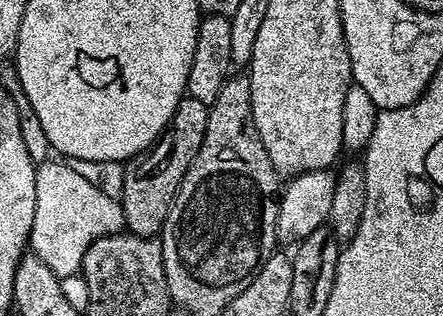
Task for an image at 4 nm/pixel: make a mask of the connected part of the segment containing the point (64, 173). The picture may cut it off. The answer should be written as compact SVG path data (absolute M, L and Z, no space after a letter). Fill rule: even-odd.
M50 159L37 165L35 175L35 219L29 232L28 248L36 254L59 278L80 274L83 255L87 247L100 237L120 233L125 229L125 216L118 199L103 195L94 184L87 183L82 175L65 165L64 160Z

